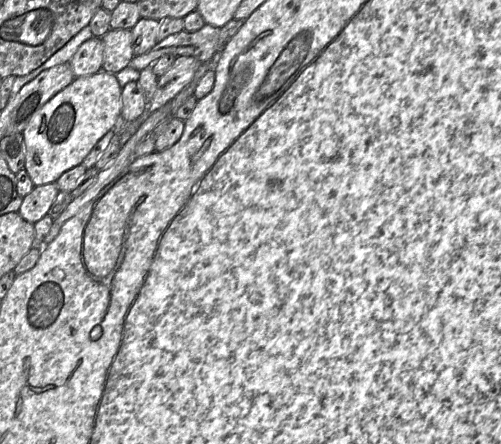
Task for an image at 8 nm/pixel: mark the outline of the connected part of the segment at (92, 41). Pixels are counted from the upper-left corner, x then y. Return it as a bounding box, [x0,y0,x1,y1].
[69,35,104,77]

